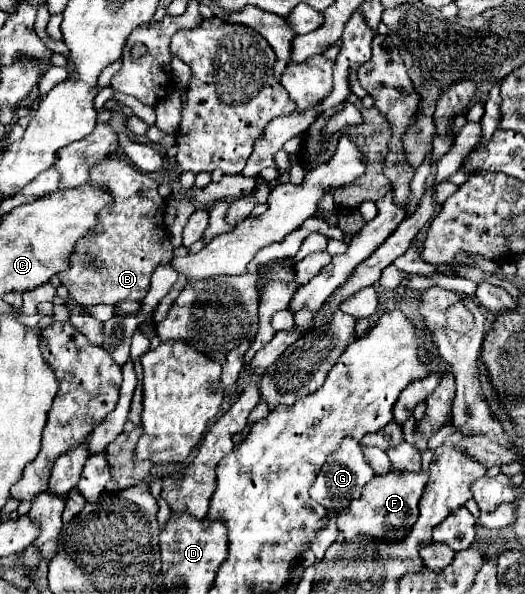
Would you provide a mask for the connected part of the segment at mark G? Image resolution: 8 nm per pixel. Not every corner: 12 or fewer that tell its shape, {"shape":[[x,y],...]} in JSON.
{"shape":[[343,438],[311,498],[333,516],[375,476],[361,444]]}

